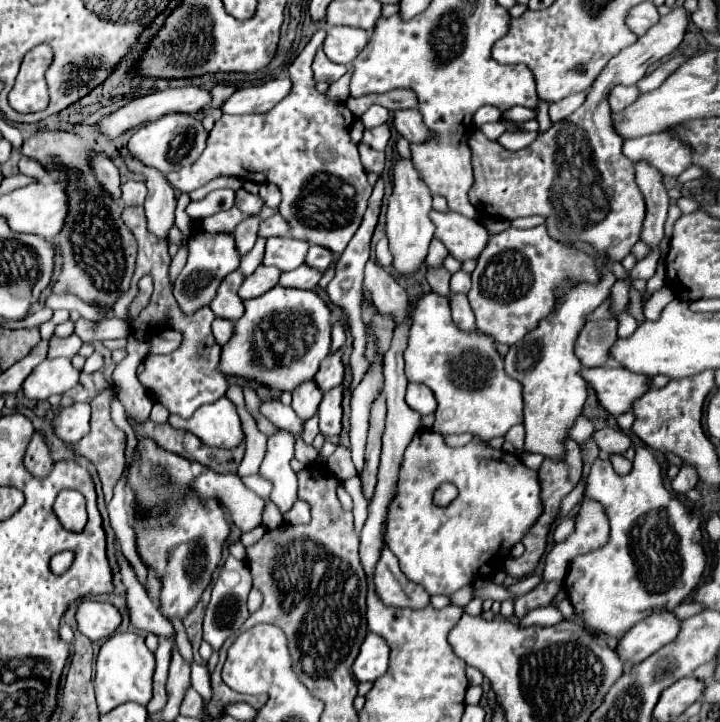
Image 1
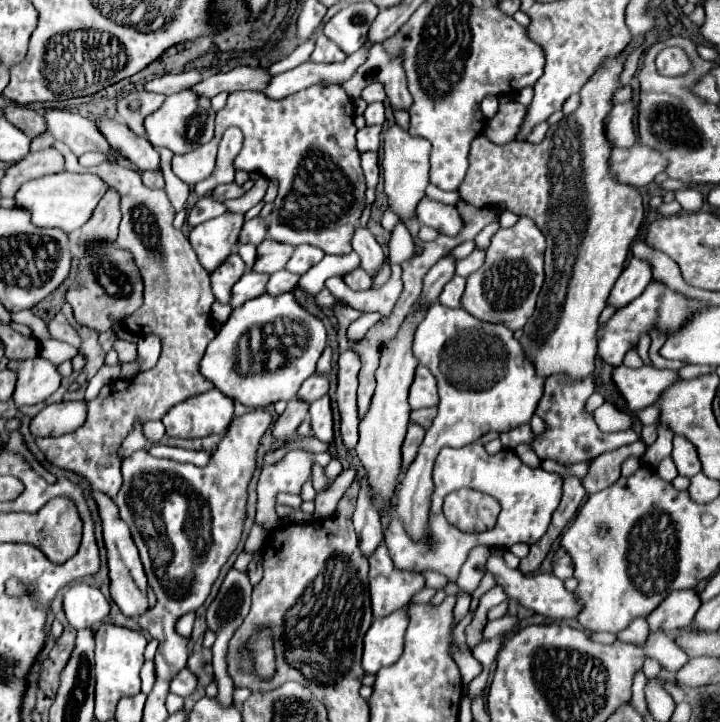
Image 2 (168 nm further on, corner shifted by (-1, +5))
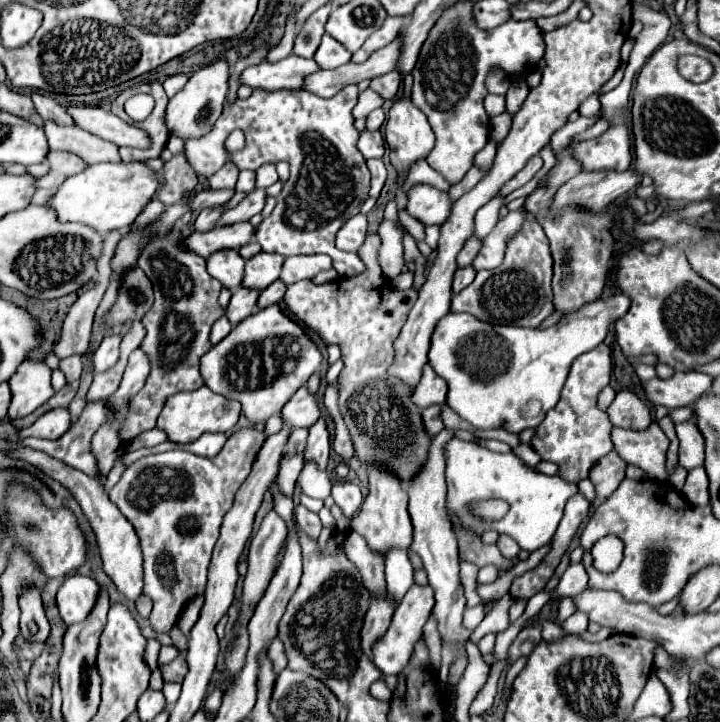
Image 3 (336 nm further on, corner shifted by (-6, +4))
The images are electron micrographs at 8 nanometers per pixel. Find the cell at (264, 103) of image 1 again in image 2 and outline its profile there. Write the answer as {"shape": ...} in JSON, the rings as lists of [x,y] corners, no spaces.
{"shape":[[[360,48],[356,54],[350,54],[344,62],[330,62],[330,64],[314,64],[306,62],[296,66],[294,70],[282,72],[272,78],[264,94],[270,98],[286,98],[294,92],[306,90],[308,86],[330,86],[330,84],[342,84],[362,66],[368,58],[368,50]]]}

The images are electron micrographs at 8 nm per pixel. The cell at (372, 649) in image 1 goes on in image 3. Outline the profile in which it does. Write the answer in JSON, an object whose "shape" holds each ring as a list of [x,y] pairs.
{"shape":[[[415,585],[405,593],[399,607],[395,609],[391,627],[387,629],[387,633],[383,637],[379,637],[373,643],[373,649],[371,649],[371,659],[381,669],[383,675],[389,675],[389,673],[397,675],[397,673],[403,671],[403,667],[407,665],[407,661],[411,657],[415,641],[423,635],[423,625],[425,625],[425,621],[427,621],[427,617],[431,613],[431,609],[433,609],[433,589],[429,585],[427,587]]]}

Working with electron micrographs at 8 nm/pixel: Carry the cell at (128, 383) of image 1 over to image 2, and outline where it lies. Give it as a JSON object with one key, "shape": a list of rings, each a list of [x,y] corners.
{"shape":[[[136,424],[134,426],[134,430],[132,430],[132,434],[122,442],[122,446],[120,446],[120,450],[118,450],[118,456],[120,456],[120,460],[124,460],[124,458],[128,458],[130,454],[134,454],[136,450],[140,450],[140,448],[146,448],[146,438],[144,438],[144,434],[142,434],[142,424]]]}

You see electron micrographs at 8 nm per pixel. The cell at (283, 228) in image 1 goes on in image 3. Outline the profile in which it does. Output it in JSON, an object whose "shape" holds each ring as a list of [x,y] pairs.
{"shape":[[[245,221],[245,223],[227,225],[227,227],[215,227],[207,233],[195,231],[185,239],[185,243],[189,245],[191,251],[207,259],[211,253],[217,253],[217,251],[225,251],[225,249],[239,251],[239,247],[247,245],[253,237],[255,237],[255,227],[249,221]]]}

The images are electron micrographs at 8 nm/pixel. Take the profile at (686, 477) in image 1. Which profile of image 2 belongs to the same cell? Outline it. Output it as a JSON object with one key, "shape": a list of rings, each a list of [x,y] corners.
{"shape":[[[680,434],[674,436],[672,460],[674,460],[674,464],[676,464],[680,476],[692,478],[694,474],[700,472],[700,460],[698,460],[698,454],[696,454],[694,444],[692,444],[688,438],[680,436]]]}

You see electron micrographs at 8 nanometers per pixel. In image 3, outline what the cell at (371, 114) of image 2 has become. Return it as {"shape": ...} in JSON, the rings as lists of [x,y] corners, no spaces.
{"shape":[[[381,107],[369,113],[369,117],[367,117],[367,129],[369,129],[369,131],[381,129],[381,125],[383,125],[383,123],[385,123],[385,113],[383,113],[383,109],[381,109]]]}

